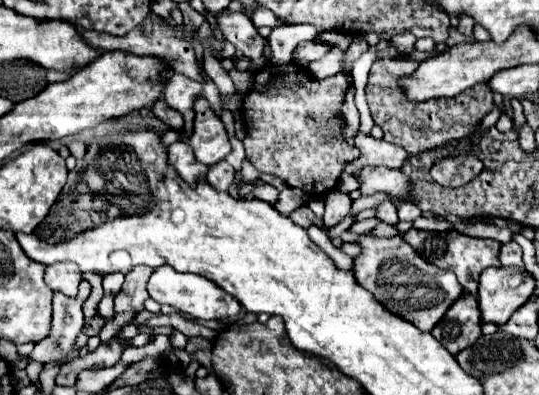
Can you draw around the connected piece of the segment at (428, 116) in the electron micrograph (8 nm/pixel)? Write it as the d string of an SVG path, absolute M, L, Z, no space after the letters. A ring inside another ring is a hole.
M376 60L372 64L370 76L368 76L368 84L366 84L366 100L372 112L372 120L384 130L384 140L392 142L396 146L402 146L404 150L408 150L410 154L420 154L426 150L432 150L436 146L442 146L444 142L452 140L452 138L466 138L470 136L480 120L484 116L480 114L488 114L494 108L492 102L492 92L488 92L484 88L484 84L478 84L476 88L470 88L468 94L460 94L458 98L440 98L440 100L426 100L422 104L418 102L408 102L404 98L404 94L400 92L400 86L396 84L396 80L400 76L408 76L414 72L418 62L412 60ZM472 104L472 112L466 112L466 106Z

